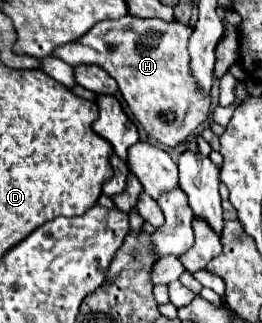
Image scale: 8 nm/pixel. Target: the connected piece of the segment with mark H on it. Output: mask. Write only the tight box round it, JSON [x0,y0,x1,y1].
[54,16,210,148]

